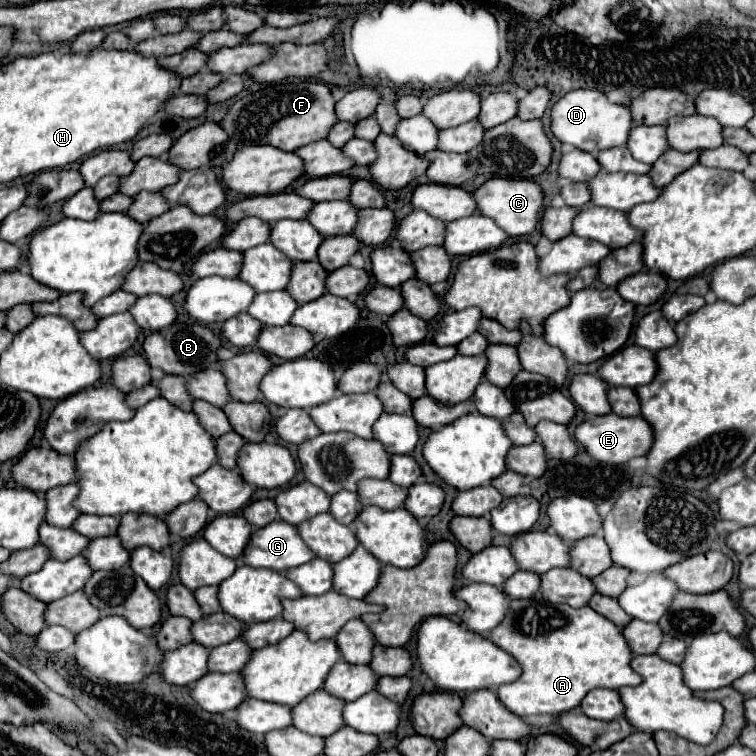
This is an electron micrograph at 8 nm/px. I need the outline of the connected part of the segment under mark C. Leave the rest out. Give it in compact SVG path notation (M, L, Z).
M490 178L478 190L472 192L476 200L476 212L488 216L500 226L508 236L524 236L530 234L540 222L540 206L542 206L542 190L532 180L508 180L508 178Z

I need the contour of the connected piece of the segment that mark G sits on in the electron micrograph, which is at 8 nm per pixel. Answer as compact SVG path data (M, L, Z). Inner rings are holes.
M280 520L254 530L238 562L252 568L286 572L288 568L310 562L312 558L314 554L310 554L310 548L298 538L296 526Z

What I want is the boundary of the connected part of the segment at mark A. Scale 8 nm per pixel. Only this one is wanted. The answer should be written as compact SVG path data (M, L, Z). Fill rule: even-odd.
M542 598L510 600L504 620L488 634L488 640L494 642L498 648L506 650L522 666L522 674L518 680L496 688L498 700L520 718L536 714L558 716L566 710L576 708L582 702L582 698L594 688L618 690L624 686L638 686L638 682L642 682L638 674L630 670L632 652L628 650L626 640L622 638L622 630L610 624L610 620L602 618L598 612L590 610L590 606L570 608L566 604L552 604Z

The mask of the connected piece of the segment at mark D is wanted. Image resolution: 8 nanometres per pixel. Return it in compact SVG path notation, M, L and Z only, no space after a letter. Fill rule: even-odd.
M570 90L550 108L550 132L560 142L572 144L594 156L598 150L624 146L630 128L632 118L628 106L608 102L608 98L598 90Z

